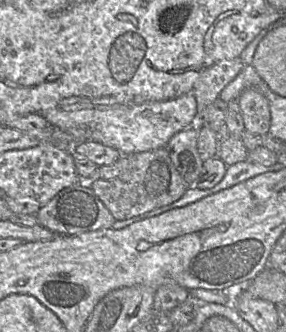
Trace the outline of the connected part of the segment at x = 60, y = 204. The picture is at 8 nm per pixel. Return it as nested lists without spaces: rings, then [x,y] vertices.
[[[80,181],[61,190],[46,205],[42,206],[36,215],[38,224],[56,235],[78,235],[112,228],[116,219],[94,194],[89,183],[85,182]]]

